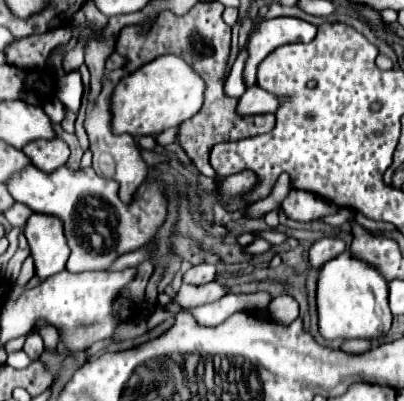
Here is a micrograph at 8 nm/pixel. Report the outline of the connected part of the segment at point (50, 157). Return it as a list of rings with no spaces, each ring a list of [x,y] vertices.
[[[33,140],[23,148],[23,154],[31,160],[33,166],[37,166],[43,172],[53,172],[55,168],[63,166],[69,158],[69,146],[61,140]]]

